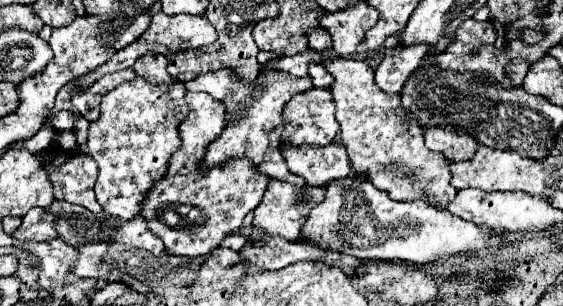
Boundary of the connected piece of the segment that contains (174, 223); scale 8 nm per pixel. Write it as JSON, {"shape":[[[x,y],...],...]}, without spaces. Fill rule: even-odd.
{"shape":[[[188,92],[186,104],[190,106],[188,116],[180,122],[180,148],[170,156],[166,174],[146,192],[140,208],[142,216],[150,222],[150,230],[162,238],[166,252],[174,256],[202,256],[220,246],[220,242],[234,230],[240,228],[244,216],[256,208],[268,176],[248,164],[228,164],[224,168],[212,168],[212,172],[196,172],[204,148],[224,130],[224,104],[206,92]],[[178,206],[190,208],[188,214],[180,214]]]}

